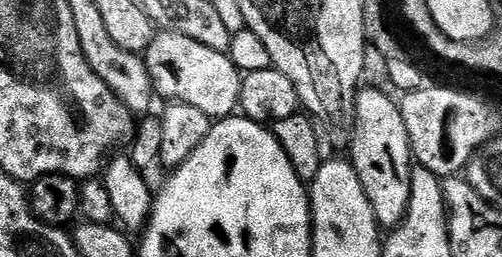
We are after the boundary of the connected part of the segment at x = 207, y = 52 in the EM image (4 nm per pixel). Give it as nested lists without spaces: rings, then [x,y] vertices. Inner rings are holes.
[[[161,32],[143,57],[154,91],[170,103],[193,105],[212,120],[228,118],[238,109],[243,74],[228,53],[215,52],[215,48],[187,40],[187,36]]]

